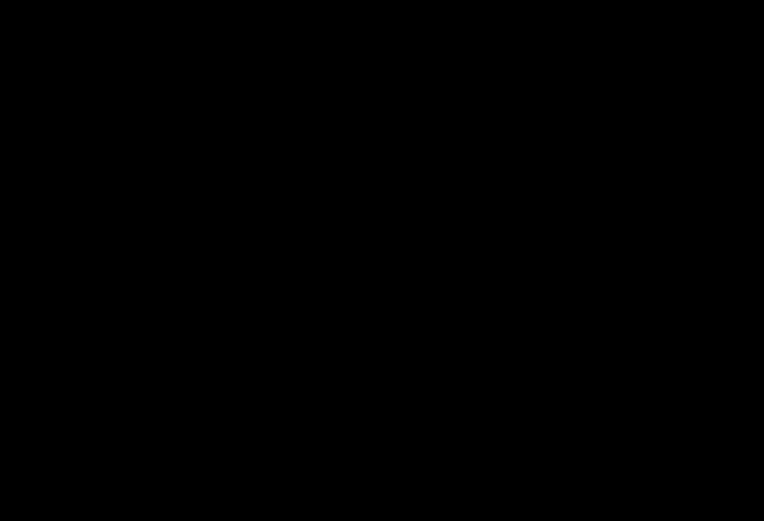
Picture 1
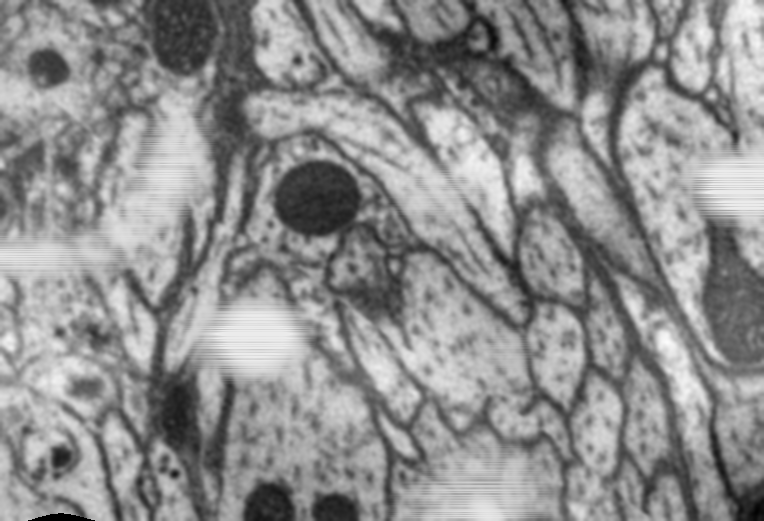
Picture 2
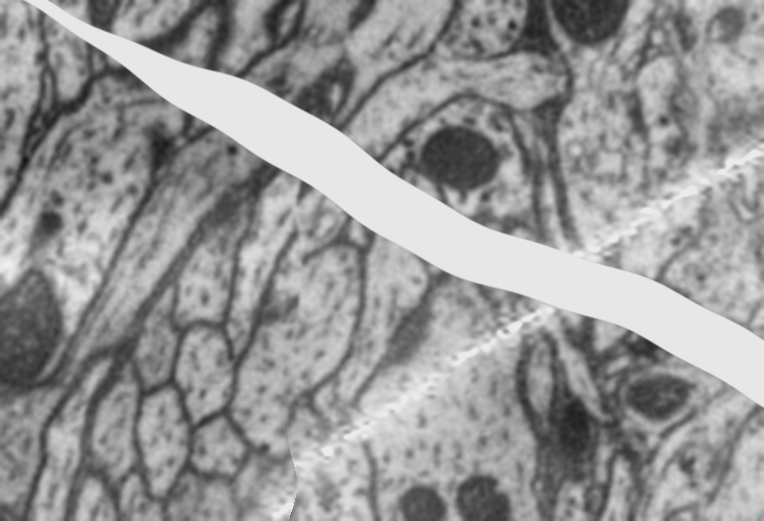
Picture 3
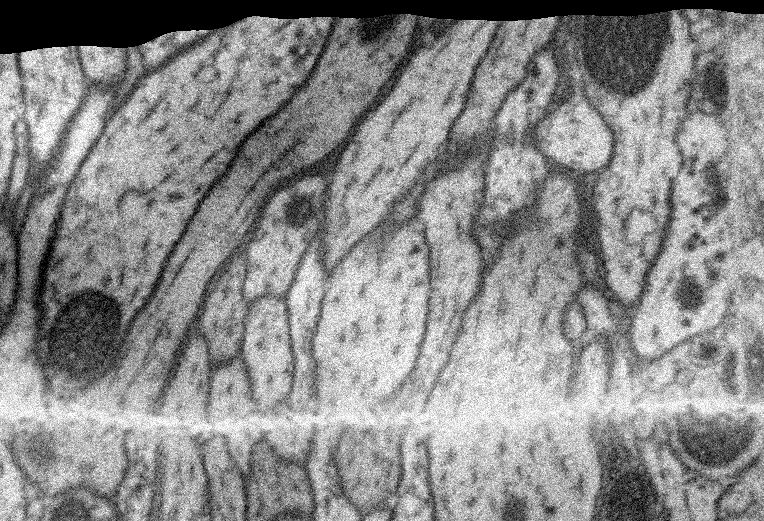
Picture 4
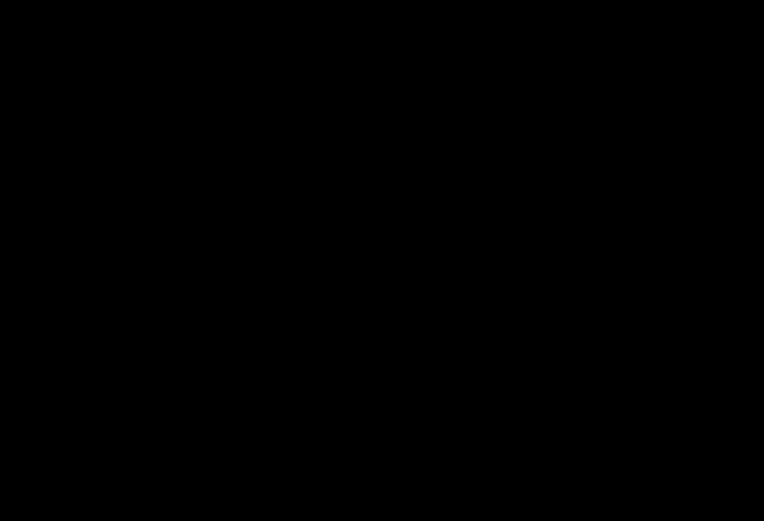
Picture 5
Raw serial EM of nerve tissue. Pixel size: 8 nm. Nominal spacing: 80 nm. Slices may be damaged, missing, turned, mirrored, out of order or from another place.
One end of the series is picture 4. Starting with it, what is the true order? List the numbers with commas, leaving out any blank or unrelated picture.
4, 3, 2

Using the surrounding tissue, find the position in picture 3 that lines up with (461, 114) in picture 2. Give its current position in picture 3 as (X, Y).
(318, 102)

